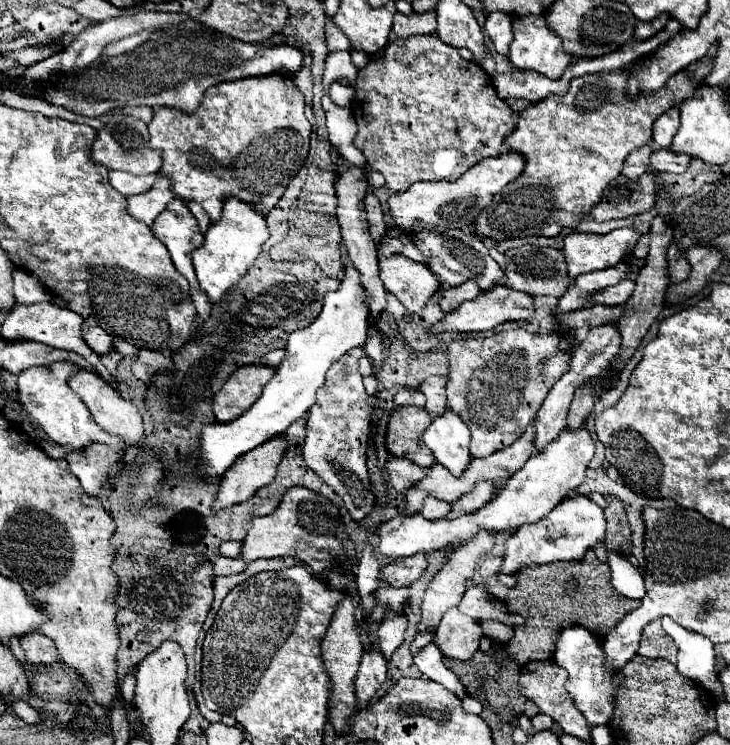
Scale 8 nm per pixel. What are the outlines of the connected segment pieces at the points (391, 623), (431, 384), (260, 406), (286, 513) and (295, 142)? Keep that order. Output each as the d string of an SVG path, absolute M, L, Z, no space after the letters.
M389 608L386 610L386 616L381 621L378 631L378 645L382 655L388 659L396 647L404 641L404 633L407 628L407 616L405 613L396 614Z
M434 375L420 383L420 391L426 395L426 411L434 417L446 409L446 377Z
M346 263L344 267L344 279L340 283L340 287L332 293L326 293L324 297L324 305L322 305L322 311L320 315L304 329L298 329L298 331L292 331L290 337L288 337L288 343L286 343L286 357L284 361L278 365L276 369L276 375L266 383L260 399L238 419L234 421L228 421L228 423L216 423L216 425L206 425L202 427L202 433L200 433L200 453L198 453L198 473L204 477L204 479L214 479L216 475L224 475L226 469L246 451L254 449L256 445L264 443L266 439L274 437L274 435L282 435L290 423L294 423L296 419L304 417L306 411L314 405L316 401L316 391L324 385L324 375L328 371L328 367L338 361L344 353L348 353L350 349L354 347L362 347L362 343L366 341L368 337L368 323L370 323L370 307L368 307L368 293L360 281L360 271Z
M292 487L284 493L278 509L266 517L256 517L242 541L242 561L254 559L272 559L272 557L296 557L302 563L310 565L314 573L330 567L332 563L354 563L354 541L342 527L338 507L326 497L320 497L308 489Z
M270 73L210 87L202 105L192 115L166 107L154 109L154 119L150 121L148 129L150 145L162 149L160 171L170 181L174 197L182 201L196 201L214 223L218 217L222 217L222 205L226 201L224 197L238 197L262 215L274 209L282 199L290 179L294 179L308 157L312 125L304 115L304 97L294 81L282 73Z

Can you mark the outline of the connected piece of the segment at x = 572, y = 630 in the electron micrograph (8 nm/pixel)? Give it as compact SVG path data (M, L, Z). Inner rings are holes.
M570 625L560 631L558 641L554 645L554 661L564 667L570 675L570 693L574 701L578 703L578 709L588 719L590 727L596 725L608 725L612 717L612 705L614 705L614 675L606 671L604 667L604 651L602 645L598 645L588 633L588 629L582 629L582 625Z

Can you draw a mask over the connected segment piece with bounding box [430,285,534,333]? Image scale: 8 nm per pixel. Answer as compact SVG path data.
M496 285L490 291L484 291L480 297L476 297L474 301L464 301L458 309L450 311L444 315L442 321L434 323L430 327L430 333L466 333L466 331L488 331L494 329L496 325L504 323L504 321L528 321L532 317L534 311L534 303L532 297L514 289L508 289L504 285Z

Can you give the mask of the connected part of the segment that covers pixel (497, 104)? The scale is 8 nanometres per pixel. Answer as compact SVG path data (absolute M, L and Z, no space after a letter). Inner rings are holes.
M418 35L418 37L410 37L406 41L392 41L382 57L378 59L372 59L368 61L366 67L362 67L358 71L358 79L356 79L356 97L350 105L354 117L356 117L356 123L358 123L358 135L354 139L354 145L364 153L366 161L372 165L372 169L380 171L386 179L386 187L392 189L394 193L400 193L400 191L406 191L412 183L416 181L456 181L460 175L464 175L474 163L478 163L480 159L484 157L498 157L502 153L502 143L504 143L504 137L510 135L514 131L514 111L510 109L510 105L506 101L502 101L498 95L496 95L496 89L492 85L492 77L488 77L488 73L474 61L464 61L458 53L458 49L450 49L450 45L438 41L436 35Z

